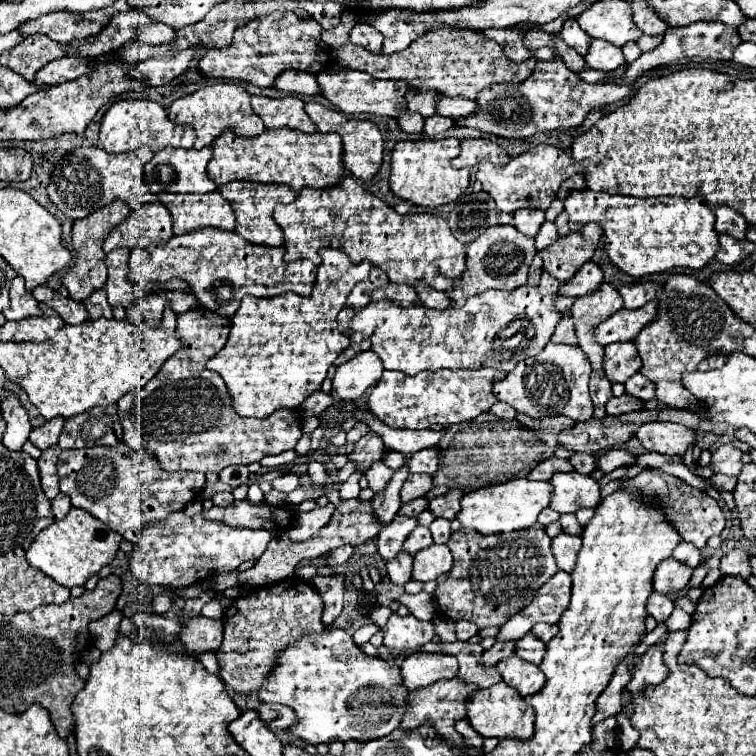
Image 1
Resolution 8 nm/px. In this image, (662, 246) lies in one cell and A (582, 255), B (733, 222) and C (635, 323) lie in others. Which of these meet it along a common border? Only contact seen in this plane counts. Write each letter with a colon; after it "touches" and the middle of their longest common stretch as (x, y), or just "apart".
A: touches (589, 223)
B: touches (714, 222)
C: apart

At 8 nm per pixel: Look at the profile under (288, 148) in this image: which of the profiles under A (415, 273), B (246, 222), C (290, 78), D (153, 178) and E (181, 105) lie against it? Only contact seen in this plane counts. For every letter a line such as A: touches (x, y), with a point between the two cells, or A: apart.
A: touches (322, 188)
B: touches (260, 183)
C: apart
D: touches (207, 169)
E: touches (236, 136)

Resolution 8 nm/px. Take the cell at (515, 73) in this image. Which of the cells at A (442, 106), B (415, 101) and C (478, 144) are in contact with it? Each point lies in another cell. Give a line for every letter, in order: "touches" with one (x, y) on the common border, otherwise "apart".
A: touches (456, 96)
B: touches (423, 90)
C: apart

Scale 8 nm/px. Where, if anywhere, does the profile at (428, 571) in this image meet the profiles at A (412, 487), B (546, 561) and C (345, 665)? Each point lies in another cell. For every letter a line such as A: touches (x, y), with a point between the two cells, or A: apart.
A: apart
B: touches (452, 557)
C: apart

